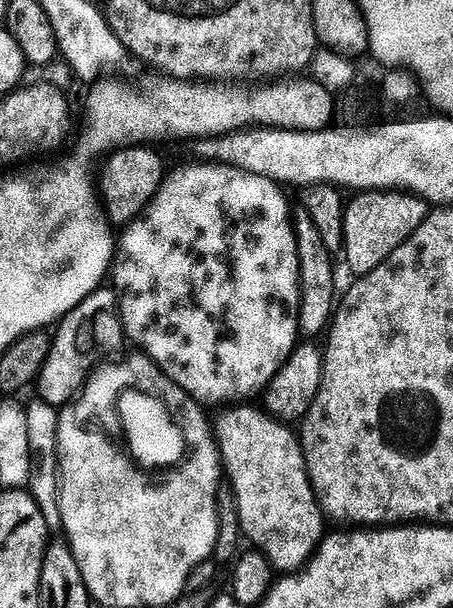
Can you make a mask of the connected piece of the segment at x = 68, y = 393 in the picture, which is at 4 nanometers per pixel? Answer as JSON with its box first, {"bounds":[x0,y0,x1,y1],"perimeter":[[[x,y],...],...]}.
{"bounds":[38,286,126,410],"perimeter":[[[108,286],[97,288],[74,311],[59,321],[56,330],[46,366],[42,366],[40,371],[38,396],[59,410],[72,403],[77,393],[83,389],[90,373],[101,363],[100,356],[108,356],[126,344],[115,291]]]}

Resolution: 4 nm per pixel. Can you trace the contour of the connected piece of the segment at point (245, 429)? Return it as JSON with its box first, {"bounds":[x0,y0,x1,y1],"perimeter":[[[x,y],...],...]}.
{"bounds":[214,406,326,574],"perimeter":[[[252,406],[235,407],[229,411],[232,412],[229,416],[222,417],[214,424],[214,440],[220,449],[222,468],[232,495],[236,497],[240,531],[256,543],[253,545],[263,552],[277,573],[296,574],[312,560],[325,539],[326,517],[320,510],[308,477],[308,469],[304,466],[304,449],[300,447],[297,433],[289,425],[273,420],[259,407],[248,407]]]}

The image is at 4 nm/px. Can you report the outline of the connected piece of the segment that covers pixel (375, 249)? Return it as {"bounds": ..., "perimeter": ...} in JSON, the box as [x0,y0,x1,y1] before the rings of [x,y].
{"bounds":[342,190,430,278],"perimeter":[[[364,190],[357,196],[360,197],[347,205],[344,214],[342,260],[353,277],[359,278],[370,275],[398,246],[405,244],[428,217],[430,208],[420,197],[399,190]]]}

